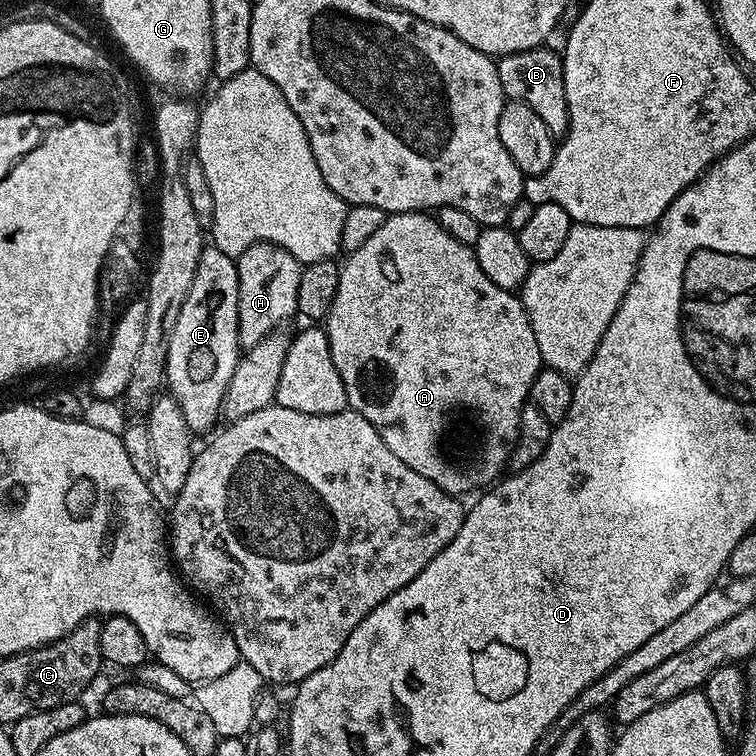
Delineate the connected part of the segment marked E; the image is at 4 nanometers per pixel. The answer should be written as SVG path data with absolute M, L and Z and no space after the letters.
M206 246L198 258L198 270L194 274L190 294L186 294L186 302L182 302L182 314L178 314L178 323L174 325L174 335L170 337L170 350L164 371L167 391L182 408L182 418L186 418L186 426L190 426L193 434L206 431L216 419L221 419L222 398L226 394L226 386L230 386L230 378L234 378L236 363L241 355L236 261L233 257L222 254L222 250L215 246Z

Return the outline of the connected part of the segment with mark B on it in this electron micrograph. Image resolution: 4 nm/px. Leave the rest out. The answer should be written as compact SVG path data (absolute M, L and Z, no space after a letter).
M548 46L522 50L518 54L502 56L496 60L498 82L502 82L502 90L508 100L520 100L542 122L546 122L546 130L550 130L553 138L568 135L568 107L566 106L566 82L564 81L564 62L559 51L551 52Z

